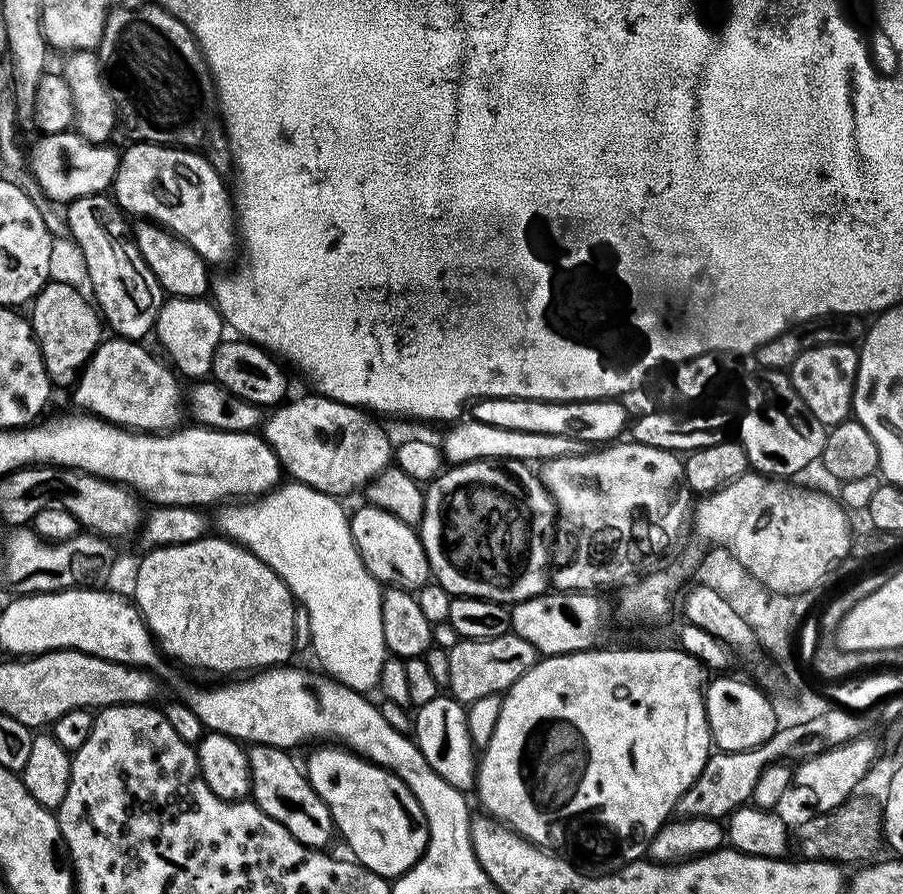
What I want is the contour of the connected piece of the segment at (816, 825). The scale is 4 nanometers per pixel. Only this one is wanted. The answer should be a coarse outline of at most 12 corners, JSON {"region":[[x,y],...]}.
{"region":[[849,798],[794,828],[805,860],[859,865],[882,844],[882,812]]}

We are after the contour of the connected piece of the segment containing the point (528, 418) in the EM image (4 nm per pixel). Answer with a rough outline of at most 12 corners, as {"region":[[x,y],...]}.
{"region":[[486,398],[471,419],[498,430],[619,441],[619,399]]}

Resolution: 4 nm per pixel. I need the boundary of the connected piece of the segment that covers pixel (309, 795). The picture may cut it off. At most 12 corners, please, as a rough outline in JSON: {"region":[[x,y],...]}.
{"region":[[253,744],[250,796],[298,843],[327,849],[332,815],[291,751]]}

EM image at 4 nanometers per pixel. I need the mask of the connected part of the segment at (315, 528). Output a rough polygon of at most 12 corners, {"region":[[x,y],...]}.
{"region":[[284,482],[214,524],[308,615],[355,692],[386,659],[382,585],[339,499]]}

